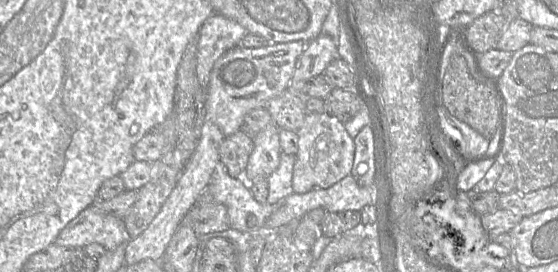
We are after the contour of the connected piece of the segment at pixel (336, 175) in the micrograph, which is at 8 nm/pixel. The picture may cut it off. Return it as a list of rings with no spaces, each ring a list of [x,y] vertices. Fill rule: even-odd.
[[[326,112],[306,113],[304,124],[297,134],[298,152],[292,179],[295,193],[304,194],[313,189],[329,188],[351,174],[355,144],[343,122]]]

